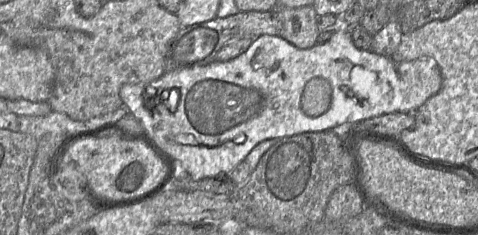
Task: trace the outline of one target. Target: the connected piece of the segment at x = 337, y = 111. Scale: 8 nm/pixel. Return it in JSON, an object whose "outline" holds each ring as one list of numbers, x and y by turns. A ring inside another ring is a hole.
{"outline":[[340,23,336,26,336,30,327,42,317,43,309,49,299,49,281,36,261,35,252,41,244,53,229,61,221,62,216,60,204,66,165,72,160,78,149,84,124,84,120,89,120,97,129,108,130,111,128,112,143,126,149,138,160,146,169,158,181,163,183,169,192,179,201,180,218,175,229,175,261,141,289,137,304,132,325,130,340,132,341,129,354,126,362,120,383,114,393,112,414,113,440,90,442,76,435,60,420,58,407,62,395,62,390,57,378,55,373,51,360,50,352,42,350,29]]}

